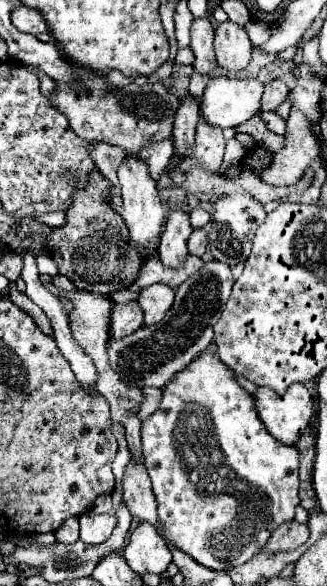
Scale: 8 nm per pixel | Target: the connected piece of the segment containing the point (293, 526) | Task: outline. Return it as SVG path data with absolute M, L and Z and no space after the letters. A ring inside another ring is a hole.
M296 519L282 523L274 535L270 537L270 541L266 543L266 551L268 553L278 553L278 551L292 551L296 547L300 547L302 543L306 543L310 535L310 527L306 523L298 523Z

